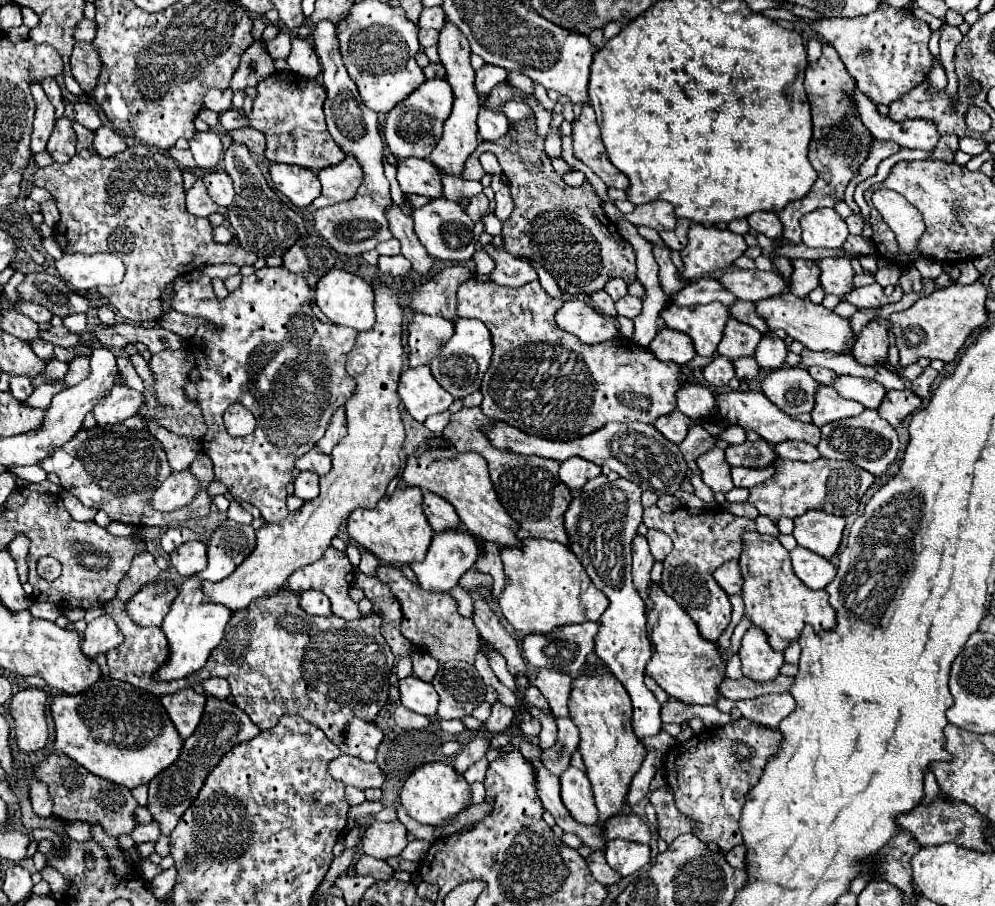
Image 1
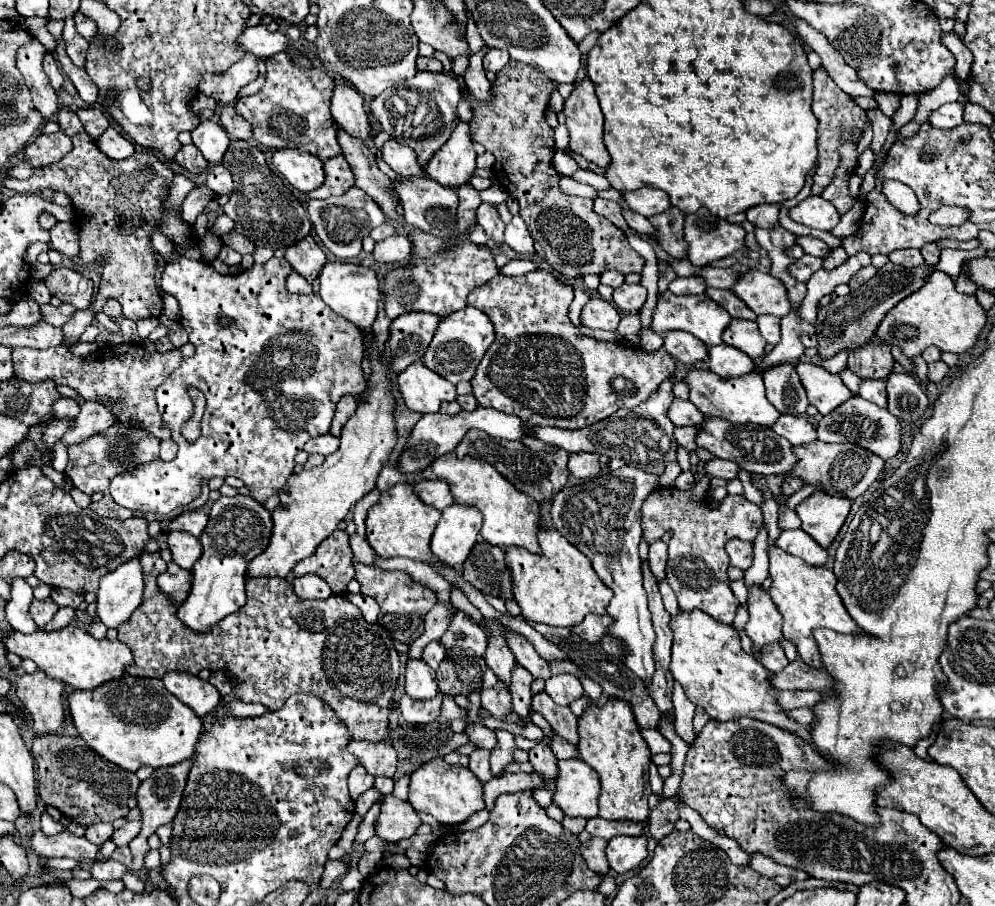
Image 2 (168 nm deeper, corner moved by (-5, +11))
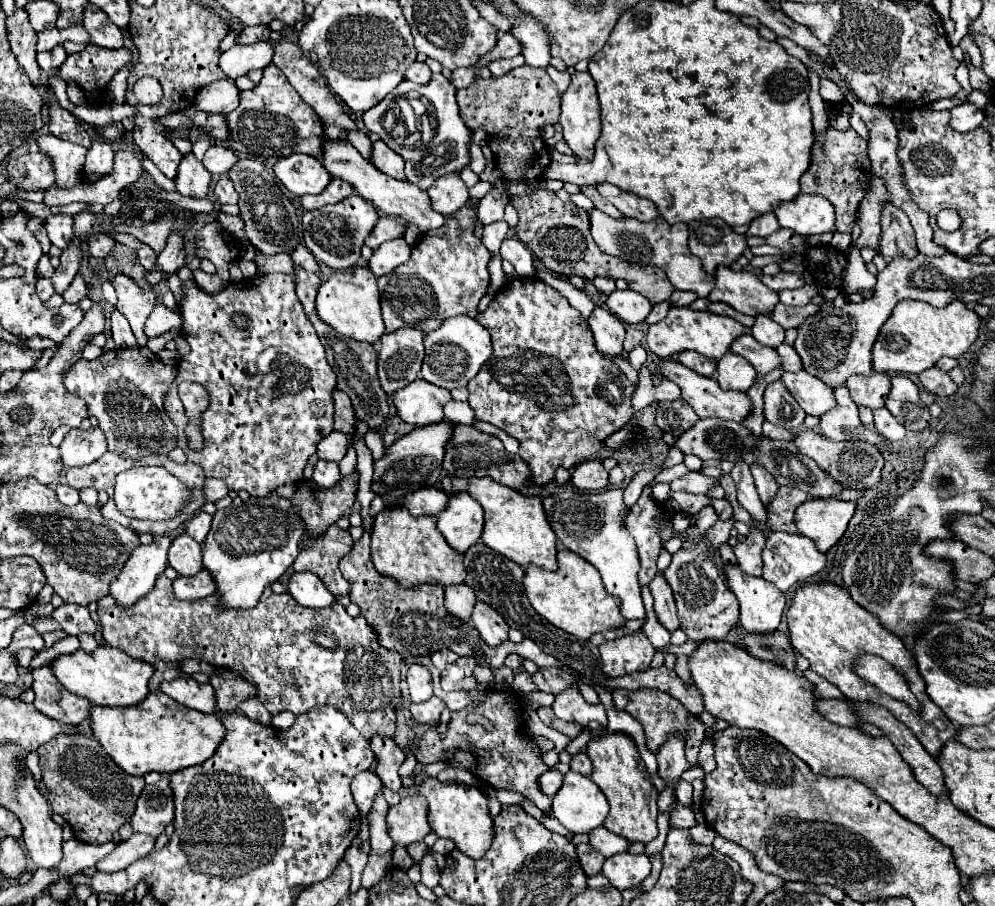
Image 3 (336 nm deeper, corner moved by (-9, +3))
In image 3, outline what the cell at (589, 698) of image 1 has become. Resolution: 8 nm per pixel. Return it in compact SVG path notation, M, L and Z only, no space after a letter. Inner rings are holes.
M602 732L602 734L592 734L586 754L592 760L592 780L600 786L604 796L610 802L610 812L604 820L604 828L624 836L630 842L644 842L648 844L658 836L656 828L656 814L658 814L658 804L656 798L658 794L654 792L654 784L650 780L650 774L646 772L644 762L640 760L636 742L622 732Z

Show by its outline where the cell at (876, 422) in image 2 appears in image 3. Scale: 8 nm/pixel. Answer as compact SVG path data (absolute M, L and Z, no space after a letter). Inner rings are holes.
M846 386L834 390L838 406L830 412L826 412L820 418L820 432L834 442L844 442L844 440L864 440L868 444L880 446L884 442L884 436L870 430L860 422L858 408L850 400L850 392Z

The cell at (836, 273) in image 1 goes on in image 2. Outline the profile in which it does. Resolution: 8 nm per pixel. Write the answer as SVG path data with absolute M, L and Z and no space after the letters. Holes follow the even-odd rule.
M798 236L796 238L796 244L800 244L806 254L816 256L816 258L824 258L830 252L830 248L822 240L816 240L812 236Z

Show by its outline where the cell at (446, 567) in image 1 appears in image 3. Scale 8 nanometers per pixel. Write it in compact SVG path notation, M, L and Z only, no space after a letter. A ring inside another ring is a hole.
M466 492L450 496L446 510L438 516L438 530L444 534L450 548L464 554L474 546L484 530L484 510Z

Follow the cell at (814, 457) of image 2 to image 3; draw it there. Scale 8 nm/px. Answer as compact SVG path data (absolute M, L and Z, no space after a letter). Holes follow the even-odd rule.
M800 430L794 444L798 446L798 450L804 456L810 456L826 474L830 474L834 480L838 480L838 484L842 484L844 488L854 488L854 490L866 492L866 490L876 488L880 482L884 458L882 458L882 452L872 444L866 444L860 440L830 442L828 438L824 438L820 432L814 432L814 430Z

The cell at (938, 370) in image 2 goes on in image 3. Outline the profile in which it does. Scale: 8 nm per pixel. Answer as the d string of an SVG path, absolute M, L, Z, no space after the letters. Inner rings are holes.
M940 368L924 370L918 378L920 378L922 386L936 396L952 396L958 390L958 386L952 382L952 378L946 372L942 372Z

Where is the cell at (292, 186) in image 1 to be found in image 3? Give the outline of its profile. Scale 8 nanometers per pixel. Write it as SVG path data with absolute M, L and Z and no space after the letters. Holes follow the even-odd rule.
M292 154L288 158L280 158L274 164L274 174L294 196L320 194L332 180L322 160L308 154Z

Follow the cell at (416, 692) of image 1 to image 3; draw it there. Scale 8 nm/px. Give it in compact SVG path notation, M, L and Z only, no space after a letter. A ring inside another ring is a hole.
M412 664L406 672L406 682L410 688L412 702L424 702L432 698L432 676L428 668L420 664Z

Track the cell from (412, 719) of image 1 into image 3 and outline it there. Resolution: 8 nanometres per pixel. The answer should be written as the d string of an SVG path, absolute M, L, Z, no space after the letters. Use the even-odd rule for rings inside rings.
M432 696L430 700L426 702L420 702L420 704L410 704L409 710L416 722L420 724L438 724L440 722L440 714L444 710L444 702L438 698L438 696Z

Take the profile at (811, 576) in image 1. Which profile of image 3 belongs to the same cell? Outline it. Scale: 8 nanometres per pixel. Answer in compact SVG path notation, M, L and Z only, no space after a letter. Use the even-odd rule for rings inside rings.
M770 532L770 536L766 538L766 546L762 550L762 560L764 560L762 578L776 584L780 592L786 592L790 586L806 580L808 576L818 574L826 566L826 554L822 554L810 538L786 532Z

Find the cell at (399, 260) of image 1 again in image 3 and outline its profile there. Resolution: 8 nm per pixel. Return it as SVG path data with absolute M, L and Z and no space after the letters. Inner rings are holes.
M398 238L376 248L372 258L368 260L368 266L376 276L384 276L398 268L400 264L406 264L406 260L410 260L410 246L406 244L404 238Z

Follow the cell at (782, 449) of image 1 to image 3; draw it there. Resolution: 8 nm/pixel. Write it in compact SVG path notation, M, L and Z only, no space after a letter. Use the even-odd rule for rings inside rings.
M770 422L762 424L762 434L770 440L794 440L794 434L790 430L784 430L782 426L774 426Z

